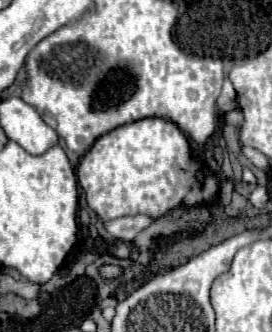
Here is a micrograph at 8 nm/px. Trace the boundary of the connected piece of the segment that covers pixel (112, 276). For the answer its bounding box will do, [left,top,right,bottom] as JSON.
[99,264,125,282]

